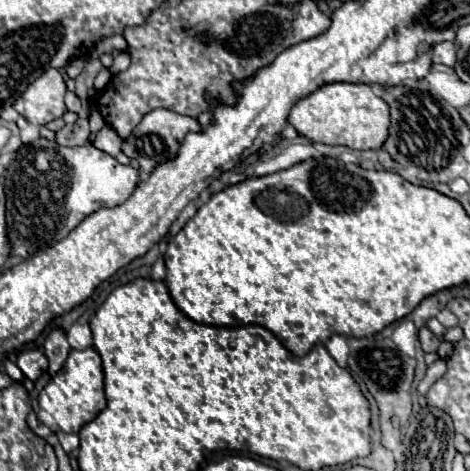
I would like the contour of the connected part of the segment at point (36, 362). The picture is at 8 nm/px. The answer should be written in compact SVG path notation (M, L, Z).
M22 350L16 356L16 366L24 372L26 378L36 382L48 370L48 358L42 350Z

